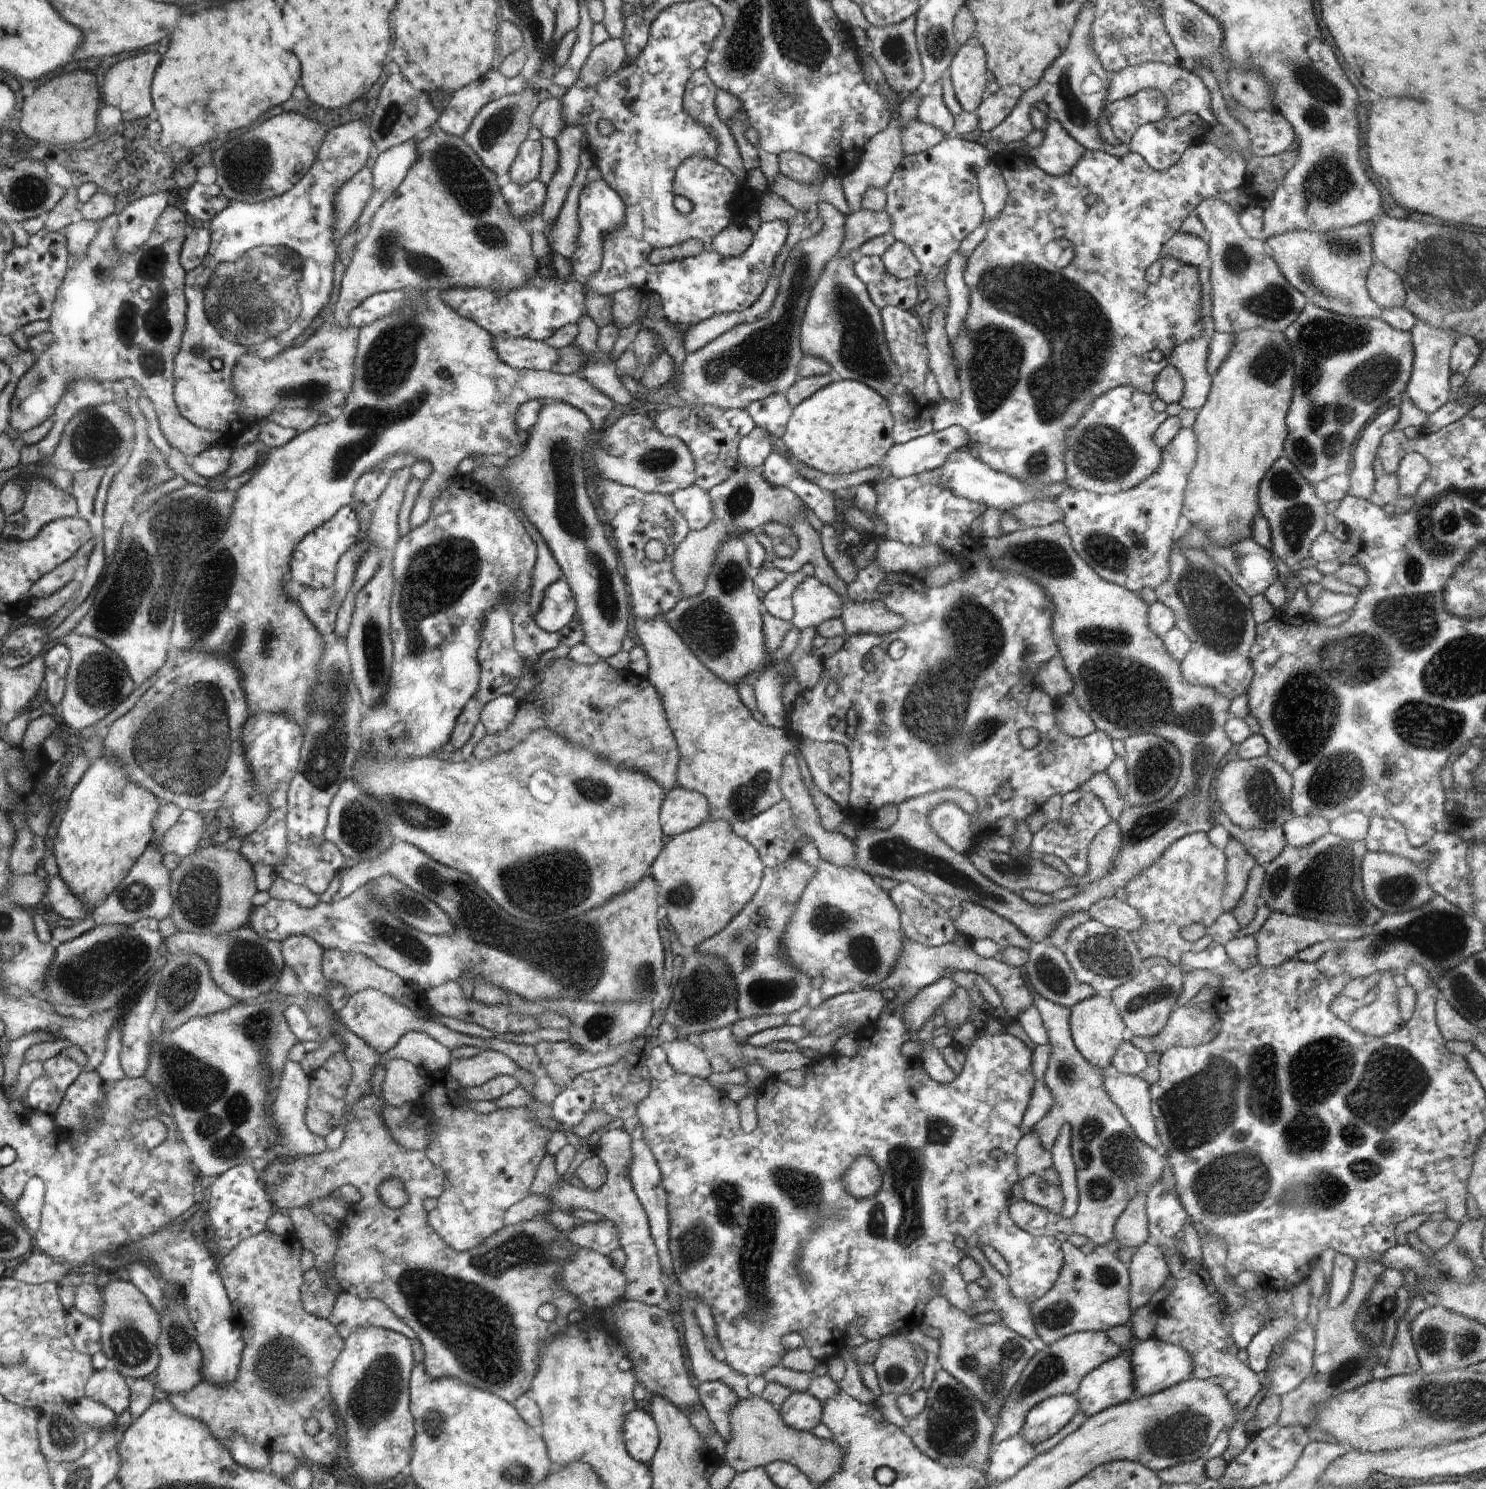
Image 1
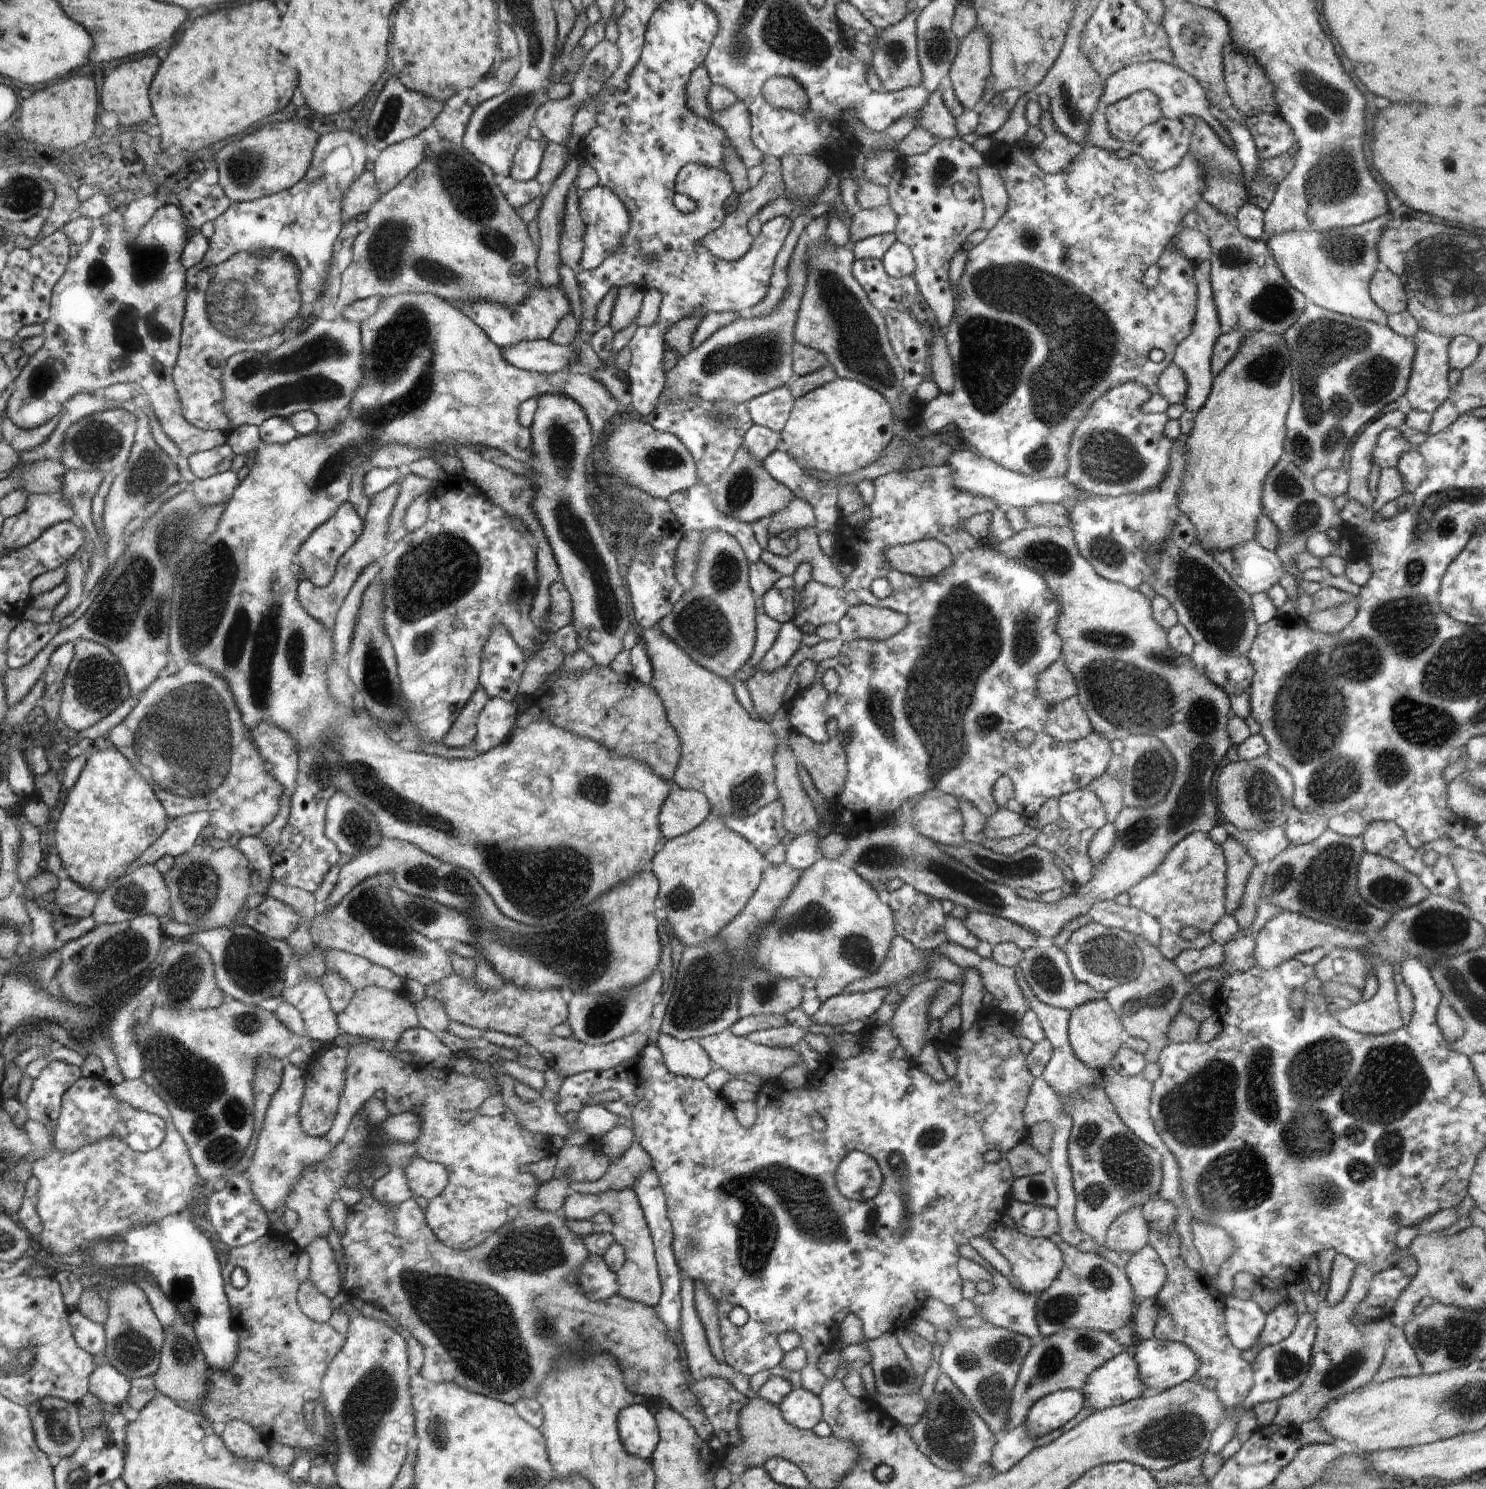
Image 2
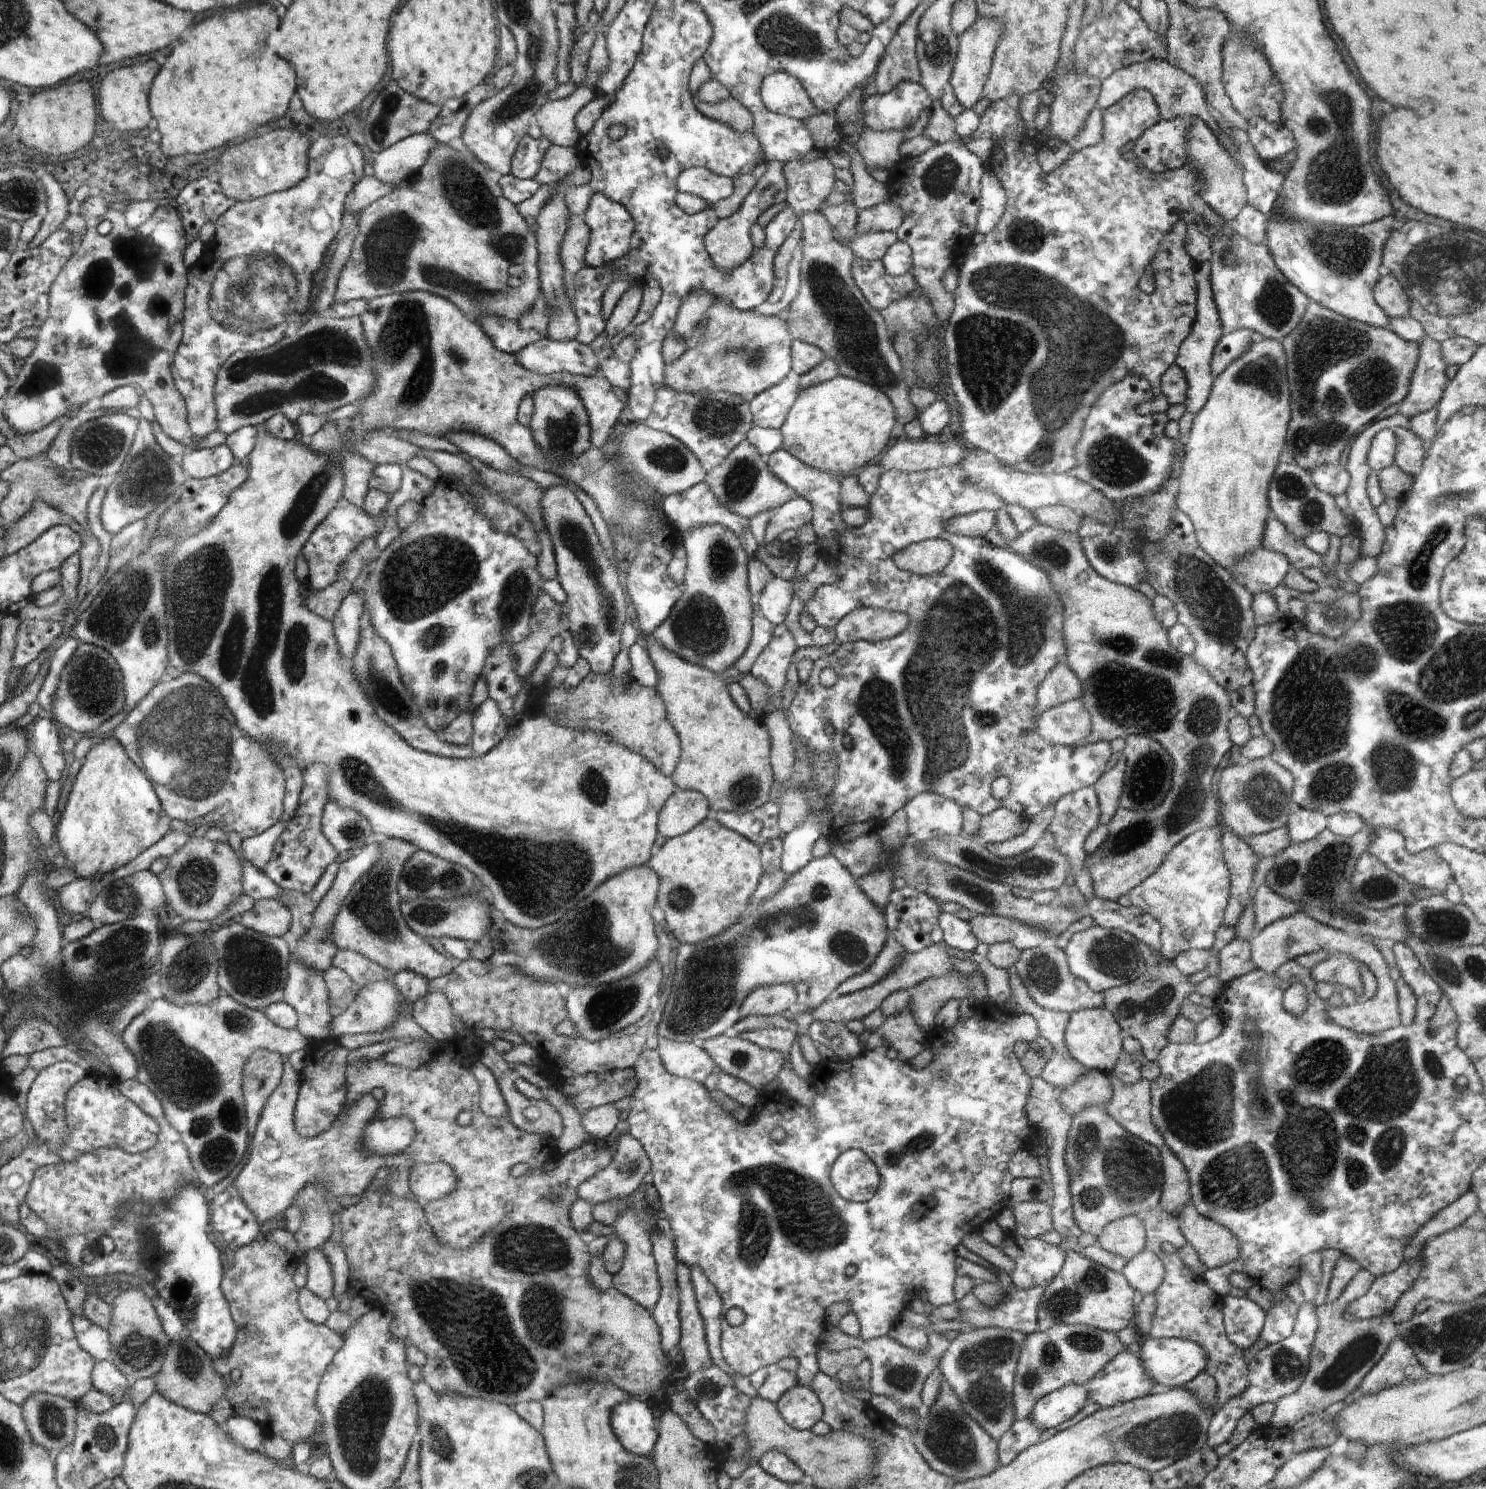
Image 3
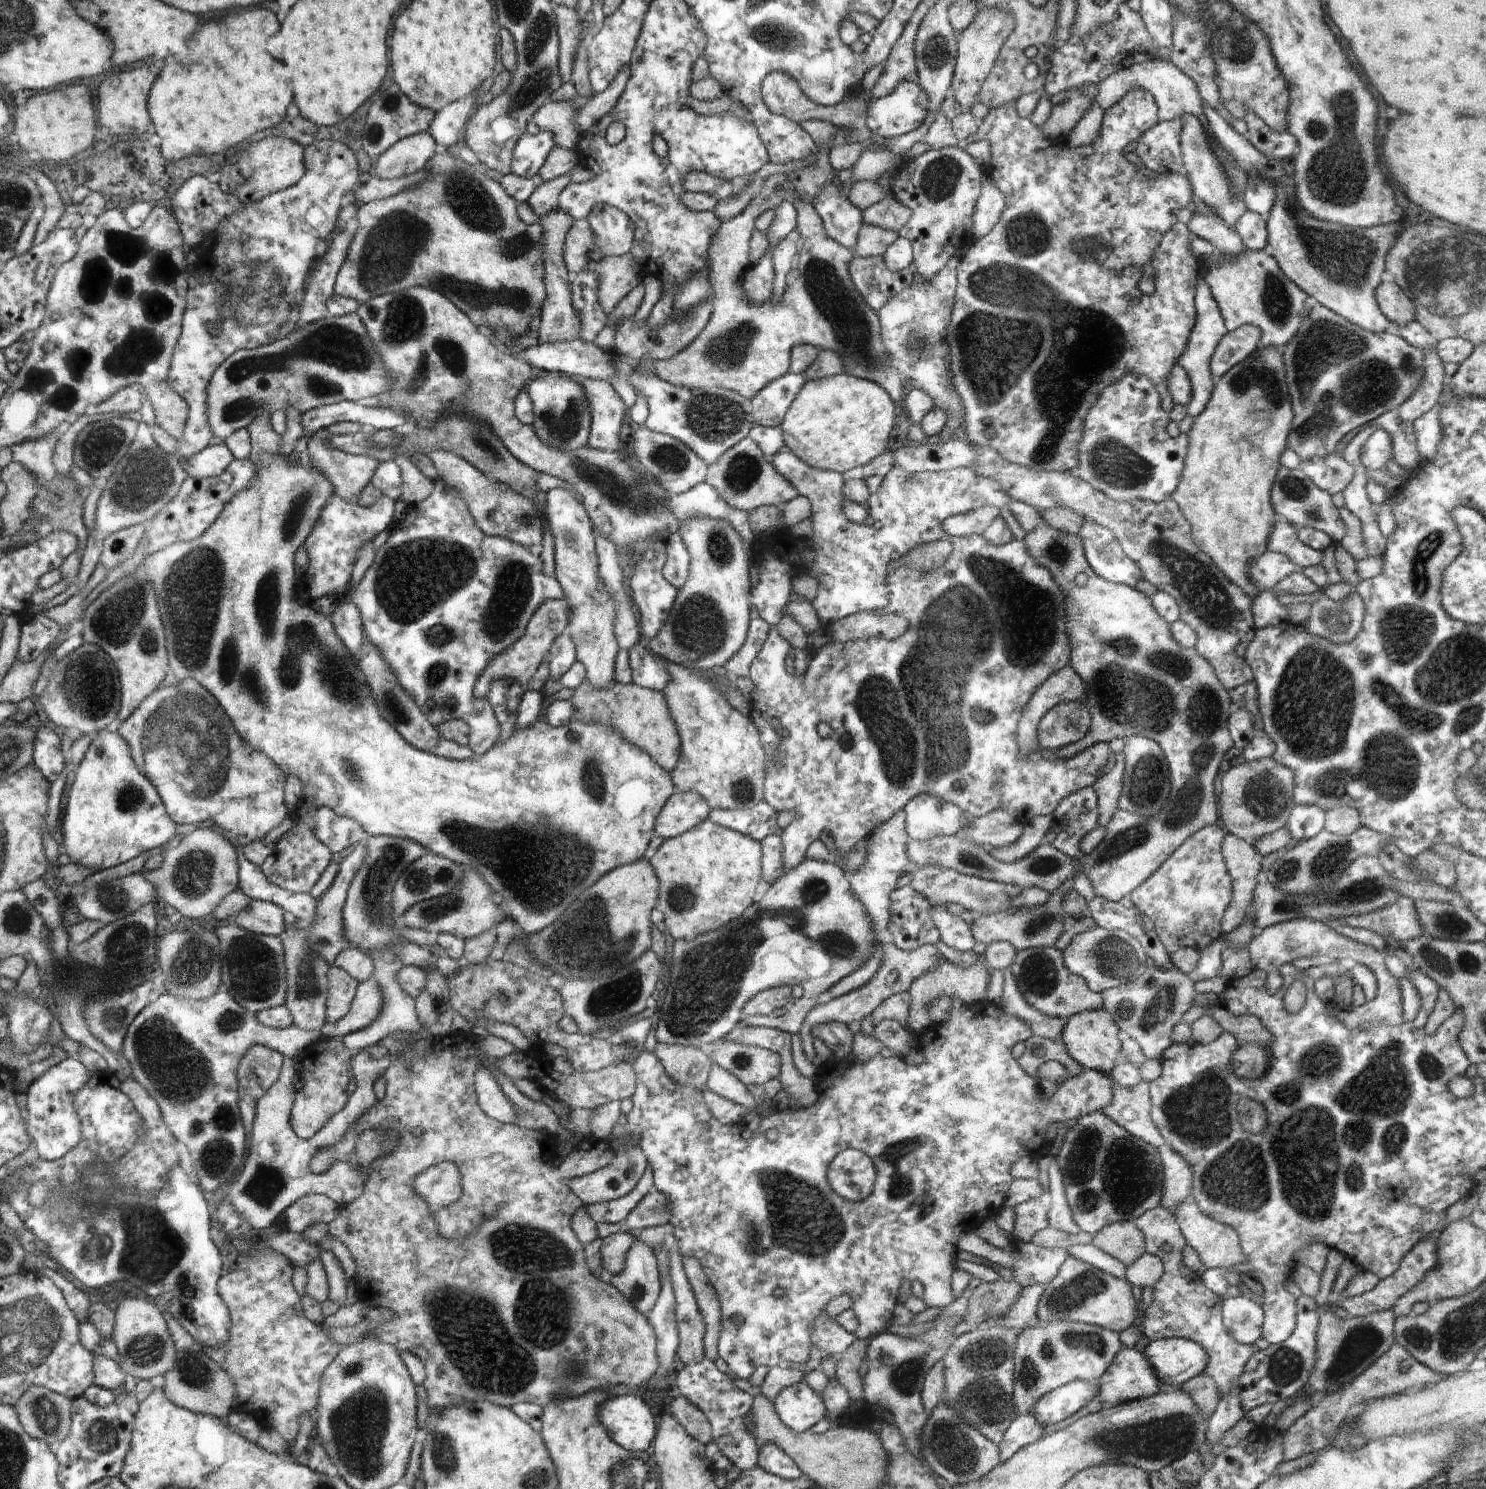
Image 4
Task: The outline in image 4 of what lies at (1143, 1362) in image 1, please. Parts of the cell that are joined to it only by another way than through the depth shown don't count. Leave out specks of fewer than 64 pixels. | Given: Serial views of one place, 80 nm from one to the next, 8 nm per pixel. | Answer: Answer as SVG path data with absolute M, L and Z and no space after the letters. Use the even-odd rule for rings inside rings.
M1182 1337L1154 1339L1142 1353L1150 1361L1159 1384L1178 1388L1204 1372L1209 1363L1208 1351L1201 1344Z

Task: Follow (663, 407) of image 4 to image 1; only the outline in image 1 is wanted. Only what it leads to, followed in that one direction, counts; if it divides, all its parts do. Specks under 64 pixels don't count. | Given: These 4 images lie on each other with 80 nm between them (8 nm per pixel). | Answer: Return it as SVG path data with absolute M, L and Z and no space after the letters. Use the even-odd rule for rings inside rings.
M709 404L660 408L654 424L666 436L681 438L692 450L696 464L694 485L706 492L729 478L739 462L739 442L757 425L744 409L719 409Z

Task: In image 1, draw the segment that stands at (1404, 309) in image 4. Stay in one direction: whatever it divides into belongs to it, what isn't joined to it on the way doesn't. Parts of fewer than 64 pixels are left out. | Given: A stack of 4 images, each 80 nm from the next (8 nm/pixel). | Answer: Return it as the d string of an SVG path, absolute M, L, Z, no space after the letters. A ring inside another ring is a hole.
M1374 261L1367 274L1366 284L1368 294L1381 309L1404 304L1406 291L1402 279L1382 263Z

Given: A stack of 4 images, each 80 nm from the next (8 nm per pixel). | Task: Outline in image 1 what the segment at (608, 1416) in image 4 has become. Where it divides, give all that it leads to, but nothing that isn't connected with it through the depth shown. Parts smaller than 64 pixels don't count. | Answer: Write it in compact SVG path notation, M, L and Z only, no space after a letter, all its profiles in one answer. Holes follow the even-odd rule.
M632 1411L625 1420L625 1441L628 1454L648 1466L658 1448L658 1429L646 1411Z

